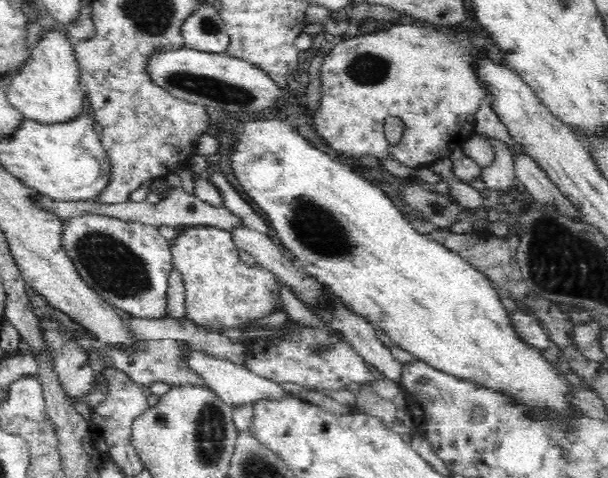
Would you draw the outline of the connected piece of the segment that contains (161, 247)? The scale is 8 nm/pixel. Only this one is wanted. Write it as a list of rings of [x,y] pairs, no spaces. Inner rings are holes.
[[[97,214],[76,216],[63,224],[62,247],[92,290],[134,317],[160,320],[167,314],[166,290],[173,258],[170,243],[160,235],[159,227]]]

